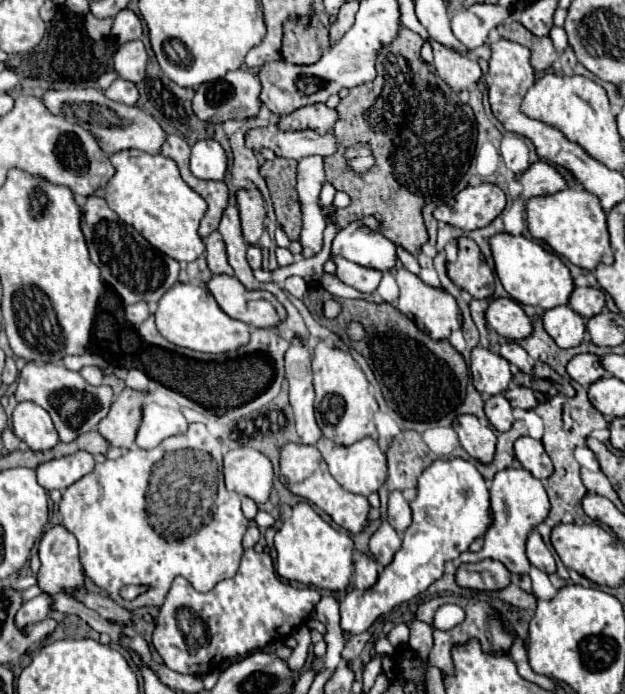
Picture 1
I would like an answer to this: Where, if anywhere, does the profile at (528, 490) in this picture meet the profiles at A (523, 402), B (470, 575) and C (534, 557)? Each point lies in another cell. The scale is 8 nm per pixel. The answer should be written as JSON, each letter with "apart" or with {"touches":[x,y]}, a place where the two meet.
{"A":"apart","B":{"touches":[490,559]},"C":{"touches":[525,547]}}

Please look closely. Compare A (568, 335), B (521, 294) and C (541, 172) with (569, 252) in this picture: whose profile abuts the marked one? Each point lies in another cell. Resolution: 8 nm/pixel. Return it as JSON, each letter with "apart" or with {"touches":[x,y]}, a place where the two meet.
{"A":"apart","B":{"touches":[549,249]},"C":{"touches":[546,195]}}

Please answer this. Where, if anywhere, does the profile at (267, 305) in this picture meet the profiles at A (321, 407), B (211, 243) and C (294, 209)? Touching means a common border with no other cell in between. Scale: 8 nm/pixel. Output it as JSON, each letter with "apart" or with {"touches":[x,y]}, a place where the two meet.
{"A":"apart","B":{"touches":[223,273]},"C":"apart"}

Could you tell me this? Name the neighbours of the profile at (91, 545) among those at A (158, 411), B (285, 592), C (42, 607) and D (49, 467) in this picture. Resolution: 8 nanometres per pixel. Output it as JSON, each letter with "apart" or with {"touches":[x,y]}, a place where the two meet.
{"A":{"touches":[162,441]},"B":{"touches":[197,589]},"C":"apart","D":{"touches":[80,478]}}

